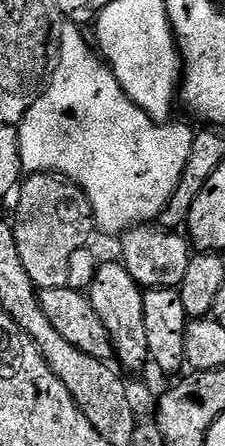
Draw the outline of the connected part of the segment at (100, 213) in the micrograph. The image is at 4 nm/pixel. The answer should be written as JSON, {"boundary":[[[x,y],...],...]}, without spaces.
{"boundary":[[[76,23],[59,26],[58,56],[50,80],[18,126],[22,167],[28,175],[50,173],[77,185],[83,200],[88,200],[85,201],[87,208],[93,211],[95,228],[100,233],[123,235],[133,226],[155,222],[161,211],[168,206],[168,200],[174,195],[174,187],[178,187],[178,179],[182,179],[186,159],[190,159],[194,129],[188,125],[158,122],[146,115],[146,111],[137,109],[90,41],[88,46],[80,29],[81,26]]]}

